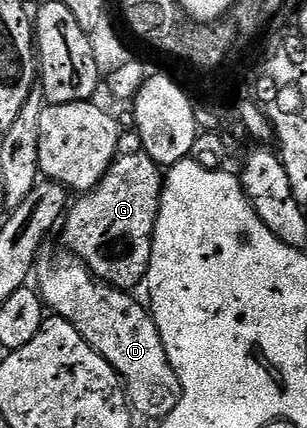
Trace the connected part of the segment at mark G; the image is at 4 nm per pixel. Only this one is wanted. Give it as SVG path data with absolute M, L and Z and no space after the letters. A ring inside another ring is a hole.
M136 149L133 155L121 154L97 187L71 204L62 223L64 235L71 254L80 256L97 279L121 289L145 282L165 178L162 167L145 150Z

